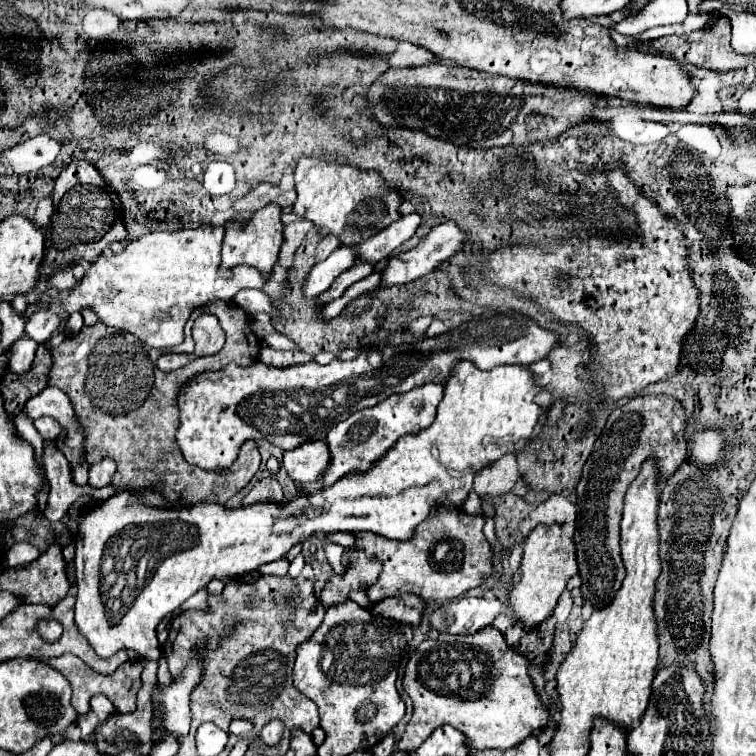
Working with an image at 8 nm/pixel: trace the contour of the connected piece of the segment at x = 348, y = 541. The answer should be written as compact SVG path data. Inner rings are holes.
M335 532L330 534L329 536L330 543L339 544L344 548L354 546L356 543L356 537L351 533Z

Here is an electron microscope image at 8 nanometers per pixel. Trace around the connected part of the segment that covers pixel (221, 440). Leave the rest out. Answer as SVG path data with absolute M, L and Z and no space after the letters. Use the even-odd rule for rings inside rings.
M499 307L499 309L487 309L483 311L483 317L475 317L467 323L463 323L457 329L451 329L449 333L423 339L419 343L399 347L367 347L357 359L353 361L331 361L329 365L319 363L303 363L303 365L289 365L289 367L273 367L265 365L263 361L255 361L251 367L239 367L235 363L229 363L225 369L219 371L203 371L197 373L193 379L189 379L177 395L179 403L179 429L176 433L176 442L185 460L191 465L215 471L215 469L227 469L235 463L239 447L249 439L267 439L273 445L281 449L295 449L305 441L317 441L325 439L327 431L347 415L373 407L375 403L387 399L393 393L405 393L417 385L425 383L443 383L449 379L453 365L459 359L473 361L479 369L493 369L497 365L531 365L535 361L541 361L549 355L553 347L557 347L559 335L555 331L547 331L539 327L537 321L531 317Z

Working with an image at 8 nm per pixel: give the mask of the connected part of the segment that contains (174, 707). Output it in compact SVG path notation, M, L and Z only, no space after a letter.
M193 661L177 681L171 681L167 689L153 691L153 705L163 709L163 727L177 739L189 733L189 723L191 723L189 695L201 679L199 669L201 667Z

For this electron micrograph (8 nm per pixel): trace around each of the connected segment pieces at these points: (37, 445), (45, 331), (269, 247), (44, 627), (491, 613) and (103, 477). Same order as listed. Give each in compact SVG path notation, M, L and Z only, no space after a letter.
M22 411L15 417L14 423L17 431L19 431L19 435L33 445L35 455L37 455L37 461L41 465L41 443L43 443L43 437L37 433L37 429L33 425L33 420L28 418Z
M37 311L29 319L25 333L38 343L44 343L58 329L60 323L60 318L55 317L51 311Z
M269 203L255 213L251 213L249 221L227 221L225 223L225 241L223 241L223 263L221 275L227 275L227 269L235 265L251 265L263 271L265 275L271 273L271 267L277 261L279 247L283 243L283 223L281 223L281 207L277 203Z
M43 619L39 621L39 635L45 639L45 641L55 641L59 639L63 627L59 625L59 621L51 621L51 619Z
M461 597L455 601L447 601L431 615L431 627L447 633L475 633L493 623L493 619L501 613L499 599L477 599L477 597Z
M103 459L101 463L95 463L91 469L89 469L89 485L91 487L107 487L111 483L111 477L115 473L117 465L113 459Z

